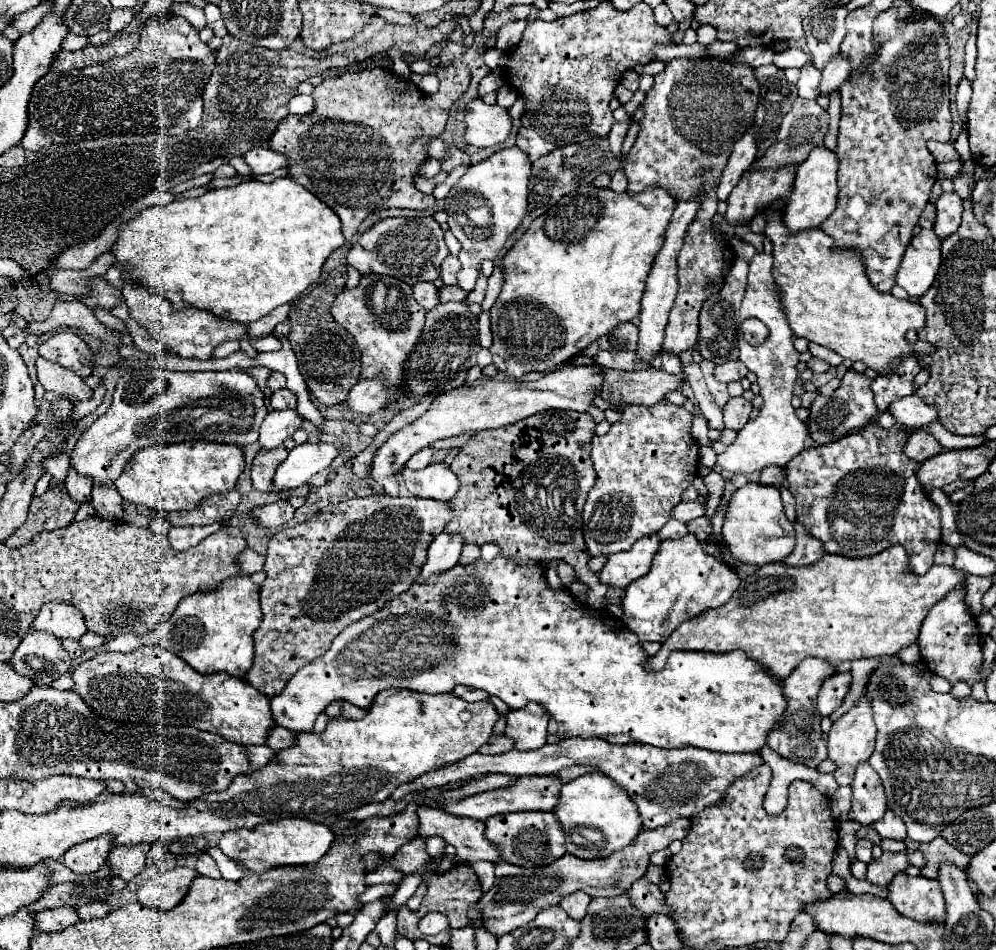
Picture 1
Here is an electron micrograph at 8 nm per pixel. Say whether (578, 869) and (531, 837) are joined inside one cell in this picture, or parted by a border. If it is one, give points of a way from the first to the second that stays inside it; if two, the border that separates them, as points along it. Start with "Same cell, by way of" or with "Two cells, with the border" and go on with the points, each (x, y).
Two cells, with the border (501, 861), (521, 866), (522, 868), (536, 869), (537, 867), (553, 864), (558, 858), (562, 858), (567, 853)

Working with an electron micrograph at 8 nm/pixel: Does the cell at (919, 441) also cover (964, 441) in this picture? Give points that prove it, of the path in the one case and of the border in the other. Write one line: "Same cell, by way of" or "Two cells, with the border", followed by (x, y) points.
Two cells, with the border (921, 428), (926, 429), (932, 434), (943, 446), (943, 450)

